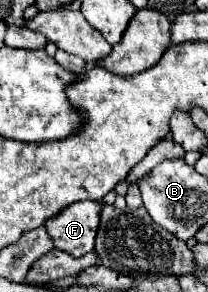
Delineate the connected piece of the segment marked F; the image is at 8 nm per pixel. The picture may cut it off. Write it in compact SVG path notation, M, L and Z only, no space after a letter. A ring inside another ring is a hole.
M83 200L67 206L59 216L45 222L55 248L79 258L95 248L101 202Z

